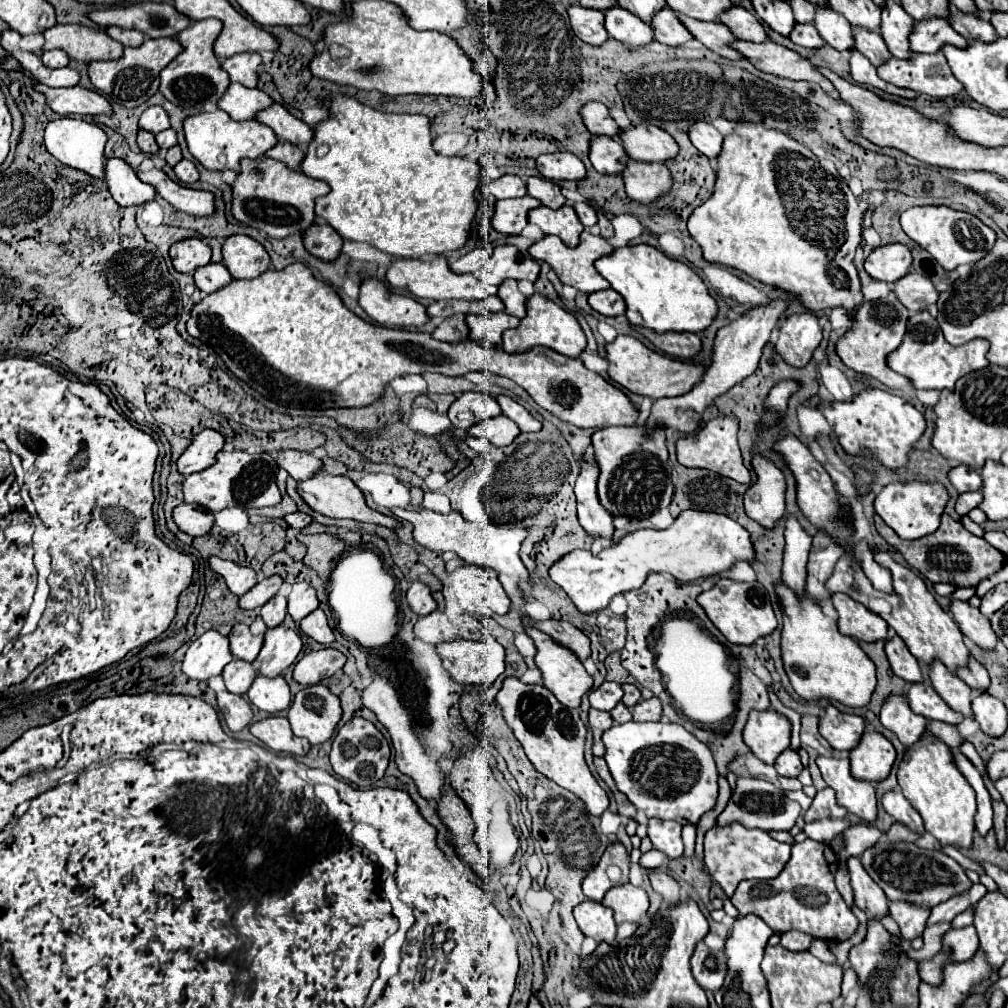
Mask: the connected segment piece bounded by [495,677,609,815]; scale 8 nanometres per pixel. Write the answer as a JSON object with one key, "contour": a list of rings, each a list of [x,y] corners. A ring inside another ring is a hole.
{"contour":[[[505,677],[503,687],[495,697],[495,703],[501,709],[505,723],[511,727],[511,731],[523,745],[535,769],[557,785],[575,793],[585,803],[587,811],[591,811],[591,815],[601,815],[607,809],[609,799],[585,763],[583,745],[587,729],[579,719],[577,709],[563,707],[555,699],[555,695],[547,691],[547,687],[527,685],[517,677]]]}

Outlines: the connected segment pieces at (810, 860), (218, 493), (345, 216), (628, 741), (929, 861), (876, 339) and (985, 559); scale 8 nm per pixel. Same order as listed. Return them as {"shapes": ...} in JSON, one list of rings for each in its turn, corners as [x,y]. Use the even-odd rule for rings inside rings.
{"shapes":[[[[803,841],[793,845],[791,859],[775,879],[743,881],[739,883],[731,900],[713,880],[711,890],[724,901],[723,910],[734,919],[737,918],[738,911],[743,915],[755,913],[763,917],[765,923],[777,933],[797,929],[801,933],[823,937],[827,941],[847,941],[857,933],[859,921],[835,887],[835,871],[837,871],[837,855],[829,845]]],[[[219,451],[217,463],[211,467],[185,477],[183,493],[185,503],[197,503],[207,511],[215,513],[225,507],[273,507],[281,503],[281,493],[275,483],[279,467],[269,453],[247,453],[247,451]]],[[[345,95],[333,97],[329,109],[333,115],[313,129],[315,137],[301,163],[305,175],[321,179],[331,187],[331,193],[315,203],[317,217],[323,217],[343,239],[367,243],[401,259],[431,257],[461,249],[469,239],[471,223],[479,211],[475,189],[481,183],[481,165],[467,157],[443,157],[435,153],[425,115],[381,113]],[[320,146],[328,149],[322,157],[316,154]]],[[[623,723],[603,733],[605,761],[617,789],[649,819],[671,819],[697,825],[701,815],[717,803],[717,769],[705,743],[677,723]]],[[[877,843],[875,847],[869,847],[863,855],[861,855],[863,867],[865,871],[871,875],[871,879],[885,891],[889,901],[905,901],[905,903],[915,903],[917,907],[935,907],[955,895],[965,893],[973,883],[969,881],[969,877],[965,875],[965,869],[951,859],[949,855],[945,855],[943,851],[937,849],[921,849],[915,843]]],[[[889,293],[887,297],[881,297],[877,301],[871,301],[871,303],[863,303],[855,311],[853,329],[843,339],[839,339],[837,355],[841,357],[841,361],[849,369],[863,373],[863,375],[869,375],[869,377],[875,377],[877,381],[881,381],[883,385],[887,385],[891,389],[909,387],[911,381],[907,377],[895,373],[887,365],[887,355],[891,351],[895,351],[903,341],[903,335],[905,335],[905,329],[907,329],[907,317],[909,317],[909,311],[895,299],[893,293]]],[[[943,513],[943,519],[941,519],[941,525],[937,527],[937,531],[933,531],[931,535],[925,535],[923,539],[913,539],[913,541],[899,539],[899,535],[895,535],[895,531],[887,523],[879,521],[879,515],[875,515],[875,527],[877,527],[879,535],[891,547],[895,547],[903,555],[903,559],[931,583],[951,583],[961,589],[977,587],[983,579],[1001,571],[1007,563],[1005,553],[1001,553],[999,549],[989,545],[983,537],[969,533],[959,521],[951,519],[947,513]]]]}

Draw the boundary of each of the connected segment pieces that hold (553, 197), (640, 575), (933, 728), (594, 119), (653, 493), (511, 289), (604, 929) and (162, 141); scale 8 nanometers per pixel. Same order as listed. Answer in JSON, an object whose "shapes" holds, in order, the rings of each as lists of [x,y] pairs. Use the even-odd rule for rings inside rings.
{"shapes":[[[[529,177],[527,179],[527,193],[551,209],[559,209],[567,201],[565,195],[561,193],[561,187],[557,183],[543,179],[543,177]]],[[[687,509],[671,527],[663,531],[639,529],[597,555],[591,551],[571,551],[551,565],[549,577],[567,593],[579,611],[593,613],[605,609],[613,595],[639,589],[651,571],[671,573],[675,579],[689,583],[701,577],[719,575],[739,561],[755,561],[755,547],[749,531],[727,515]]],[[[929,721],[927,731],[933,733],[935,737],[939,737],[943,743],[947,743],[953,749],[957,749],[961,745],[961,735],[959,735],[955,725],[949,725],[949,723],[943,723],[943,721]]],[[[587,103],[581,109],[583,121],[589,129],[591,135],[607,135],[607,137],[619,137],[623,133],[623,129],[615,123],[615,119],[607,113],[607,107],[603,103]]],[[[605,427],[591,435],[593,459],[599,467],[599,501],[613,515],[625,515],[631,519],[651,517],[661,507],[667,507],[673,497],[671,465],[665,447],[665,431],[655,431],[645,439],[645,427]]],[[[507,279],[499,287],[499,297],[505,303],[505,313],[515,315],[519,319],[527,315],[527,297],[517,289],[517,283],[513,279]]],[[[585,899],[575,907],[573,915],[583,935],[593,937],[597,943],[615,943],[615,919],[609,907],[603,907],[599,901]]],[[[167,129],[167,131],[159,133],[159,135],[155,135],[155,139],[157,139],[157,145],[163,147],[163,149],[169,149],[169,147],[173,147],[177,143],[177,135],[175,135],[173,129]]]]}

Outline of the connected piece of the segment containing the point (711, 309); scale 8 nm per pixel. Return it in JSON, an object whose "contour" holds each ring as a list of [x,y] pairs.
{"contour":[[[647,243],[613,249],[611,255],[595,261],[595,269],[611,283],[617,293],[623,295],[627,303],[625,315],[633,325],[643,325],[655,329],[657,333],[701,333],[711,325],[717,313],[717,303],[709,295],[701,277],[689,265],[669,259],[663,251]]]}

